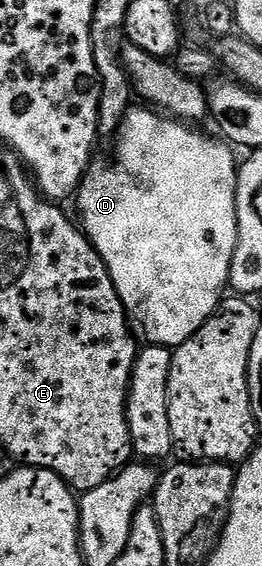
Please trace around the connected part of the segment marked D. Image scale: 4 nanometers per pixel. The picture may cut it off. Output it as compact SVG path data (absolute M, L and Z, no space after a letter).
M129 108L115 134L116 161L93 160L74 204L80 208L82 232L106 263L129 322L144 332L147 344L175 347L186 343L211 319L229 288L230 263L236 250L238 157L236 161L223 140L203 137L192 130L195 128L151 108L136 108Z

